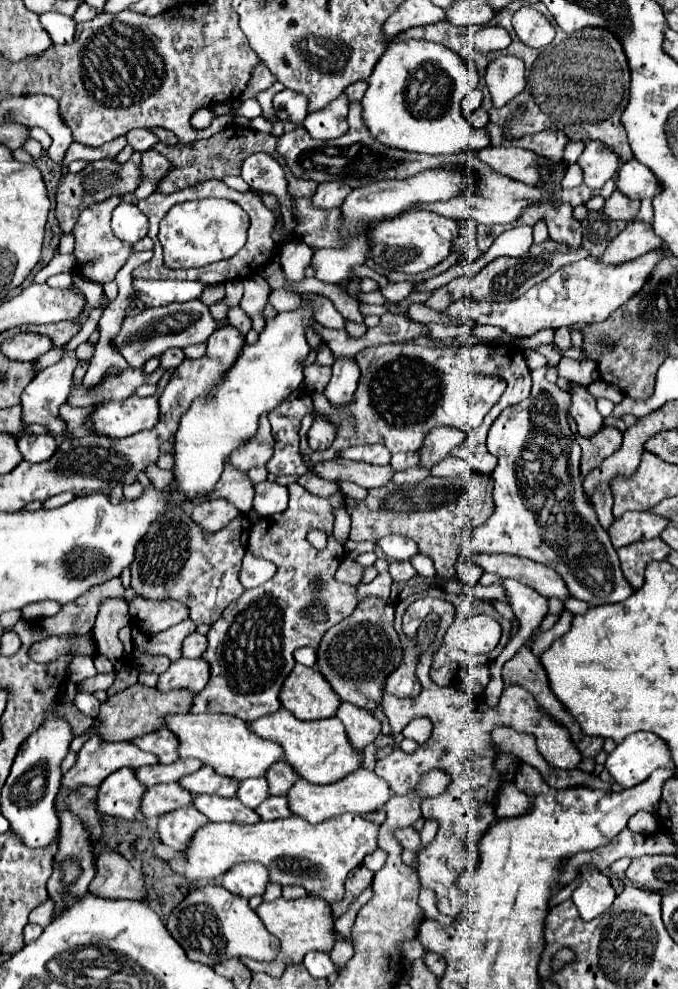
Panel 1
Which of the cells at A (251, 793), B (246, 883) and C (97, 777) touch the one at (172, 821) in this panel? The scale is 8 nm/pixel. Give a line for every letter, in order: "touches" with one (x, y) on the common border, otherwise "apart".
A: apart
B: apart
C: apart

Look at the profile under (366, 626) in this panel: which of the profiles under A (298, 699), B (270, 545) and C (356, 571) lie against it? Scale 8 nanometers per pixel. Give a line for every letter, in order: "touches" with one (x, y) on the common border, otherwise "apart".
A: touches (328, 683)
B: touches (337, 623)
C: apart

